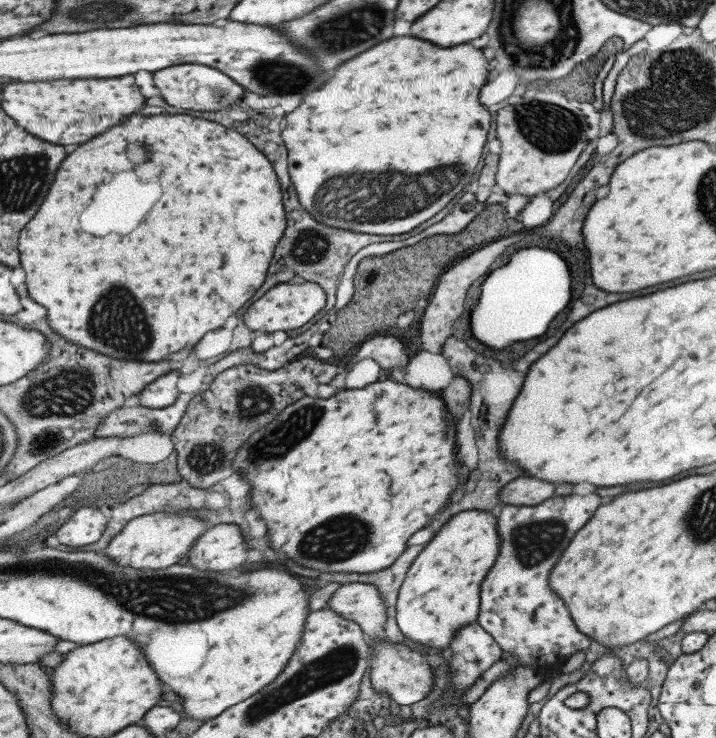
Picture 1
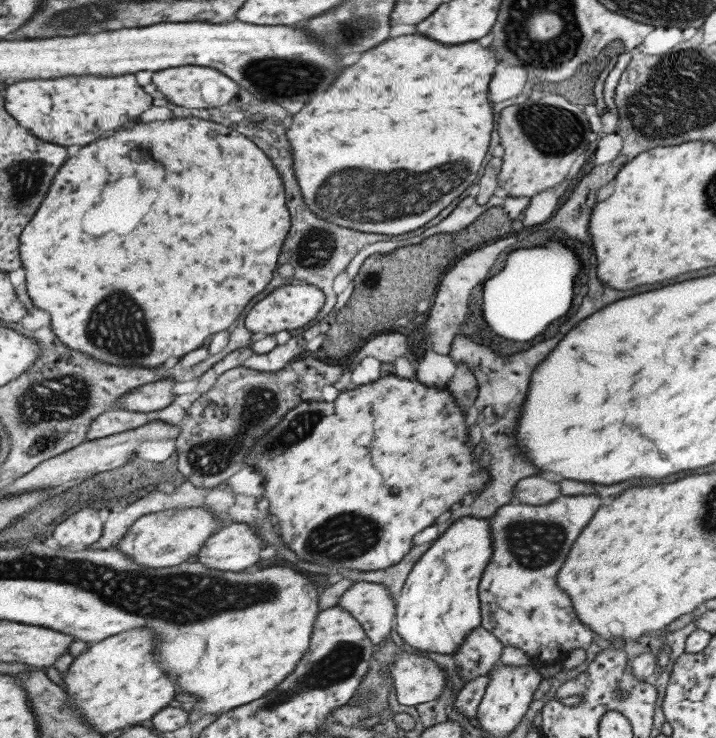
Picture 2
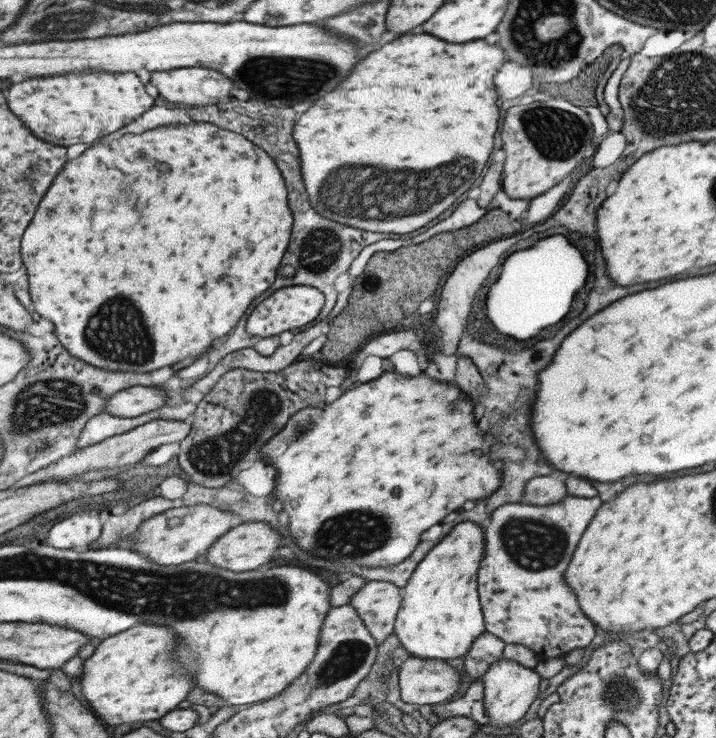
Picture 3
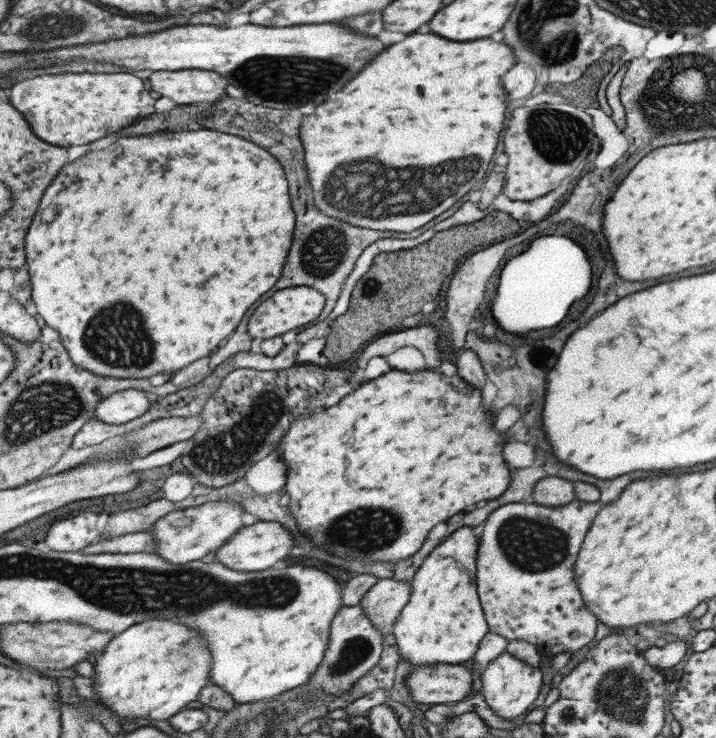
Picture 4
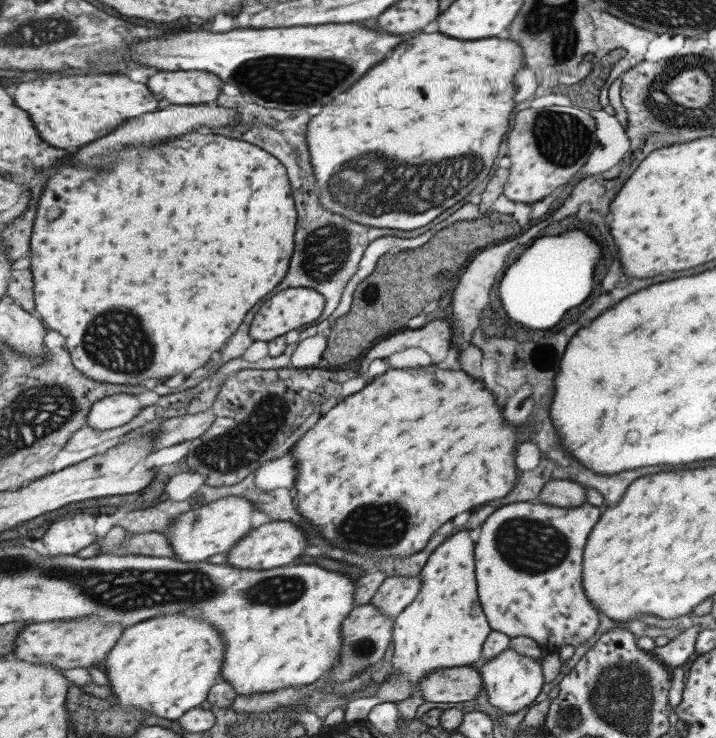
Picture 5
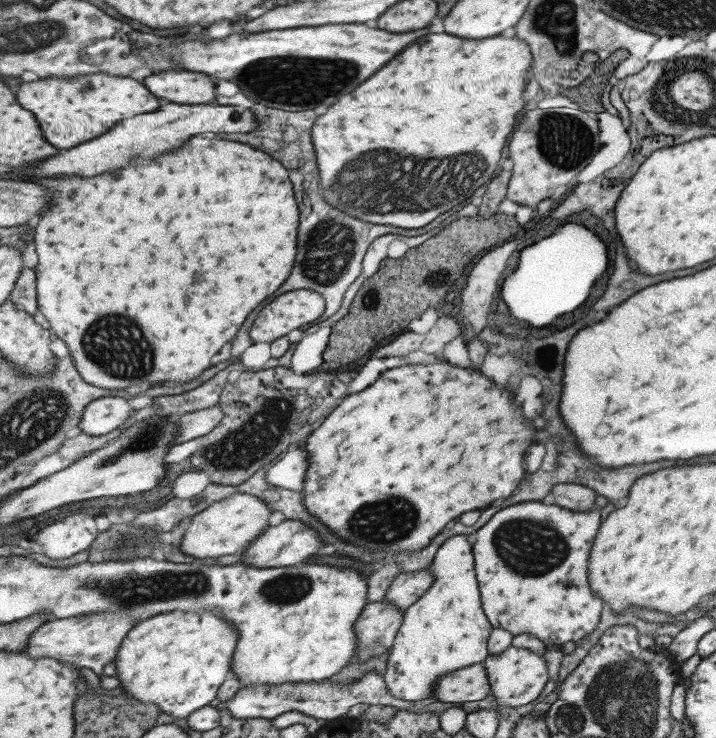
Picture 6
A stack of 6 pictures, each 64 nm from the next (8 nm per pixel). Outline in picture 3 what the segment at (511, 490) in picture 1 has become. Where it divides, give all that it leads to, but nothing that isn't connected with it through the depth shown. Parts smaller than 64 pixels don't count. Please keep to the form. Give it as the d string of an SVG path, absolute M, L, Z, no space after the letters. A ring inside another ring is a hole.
M549 475L531 478L523 486L519 502L530 505L547 506L567 498L565 484Z

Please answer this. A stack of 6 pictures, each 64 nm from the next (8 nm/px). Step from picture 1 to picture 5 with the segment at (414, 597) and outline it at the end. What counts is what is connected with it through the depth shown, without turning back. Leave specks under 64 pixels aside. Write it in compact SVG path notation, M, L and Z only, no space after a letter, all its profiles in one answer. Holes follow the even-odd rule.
M460 530L432 549L423 568L415 598L393 620L391 676L377 688L377 695L348 703L345 721L365 719L375 704L402 701L417 692L419 681L434 671L481 663L482 645L492 632L476 592L474 577L474 534Z

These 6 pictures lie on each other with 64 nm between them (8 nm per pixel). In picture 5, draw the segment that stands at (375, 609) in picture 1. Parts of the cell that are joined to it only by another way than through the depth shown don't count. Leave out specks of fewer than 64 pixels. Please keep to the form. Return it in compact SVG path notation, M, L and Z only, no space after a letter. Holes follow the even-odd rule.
M388 576L367 603L371 603L383 615L395 618L415 598L419 582L421 579L417 576Z

